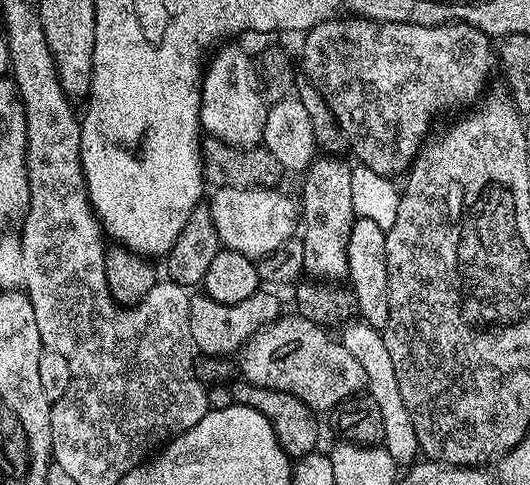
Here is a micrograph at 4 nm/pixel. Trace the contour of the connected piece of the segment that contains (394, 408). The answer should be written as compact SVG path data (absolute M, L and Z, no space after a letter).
M362 320L348 321L342 330L343 346L349 348L349 352L353 352L353 360L357 360L361 368L365 368L366 393L373 400L377 400L377 408L381 408L381 420L385 424L382 445L386 446L389 456L393 456L396 463L403 464L407 461L410 463L420 453L417 432L413 432L413 420L409 420L409 408L405 408L405 400L401 400L401 388L397 388L397 372L393 372L393 360L389 357L389 348L385 348L382 333Z

